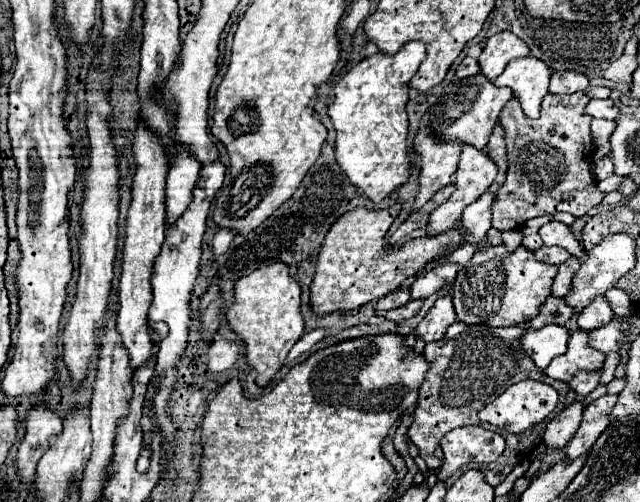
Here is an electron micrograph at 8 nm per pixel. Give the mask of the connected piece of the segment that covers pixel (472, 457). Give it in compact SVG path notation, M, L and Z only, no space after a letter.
M484 427L452 429L444 437L444 481L466 463L492 463L504 451L504 439Z

